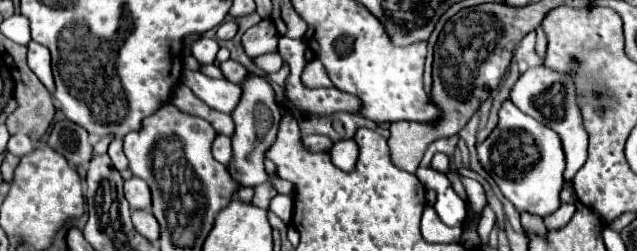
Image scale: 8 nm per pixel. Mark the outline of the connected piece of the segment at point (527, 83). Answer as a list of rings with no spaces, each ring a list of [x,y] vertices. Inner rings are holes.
[[[543,64],[535,66],[535,68],[527,70],[517,80],[517,84],[511,88],[509,100],[515,102],[515,106],[519,110],[523,110],[525,114],[537,118],[545,126],[551,126],[551,130],[555,130],[559,134],[559,138],[563,142],[565,158],[567,158],[565,180],[573,180],[577,170],[587,160],[587,132],[583,130],[583,124],[581,124],[581,114],[579,114],[579,108],[575,104],[575,88],[569,82],[569,76],[559,74],[555,70],[549,70]]]

